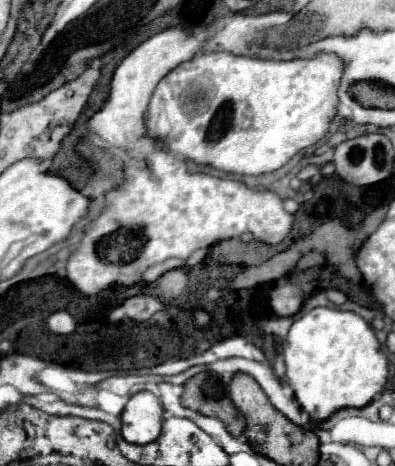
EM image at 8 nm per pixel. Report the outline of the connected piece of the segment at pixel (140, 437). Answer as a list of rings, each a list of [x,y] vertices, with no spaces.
[[[140,391],[130,397],[120,417],[122,417],[122,437],[128,443],[146,445],[160,435],[164,407],[160,405],[156,395]]]

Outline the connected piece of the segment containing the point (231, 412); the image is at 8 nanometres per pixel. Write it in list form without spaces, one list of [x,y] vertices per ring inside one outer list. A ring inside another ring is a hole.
[[[210,371],[194,375],[186,381],[182,405],[202,415],[220,419],[232,437],[240,437],[240,433],[244,431],[244,417],[240,415],[240,411],[236,411],[218,375]]]

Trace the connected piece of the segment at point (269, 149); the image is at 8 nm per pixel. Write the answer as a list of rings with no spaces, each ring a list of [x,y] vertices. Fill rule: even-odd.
[[[228,51],[212,55],[202,53],[178,65],[158,83],[146,113],[148,135],[154,139],[160,137],[164,147],[174,155],[192,159],[194,163],[212,165],[214,169],[226,173],[262,175],[276,171],[286,165],[296,153],[312,147],[328,133],[330,123],[338,113],[338,87],[344,65],[346,63],[332,53],[318,53],[310,59],[292,61],[234,55]]]

